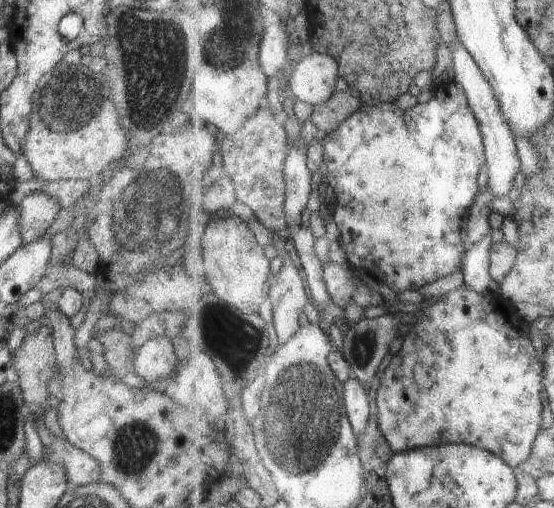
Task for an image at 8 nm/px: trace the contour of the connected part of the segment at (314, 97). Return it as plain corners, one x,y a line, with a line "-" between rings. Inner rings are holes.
312,53
295,68
290,87
297,100
320,106
336,94
340,73
336,57

